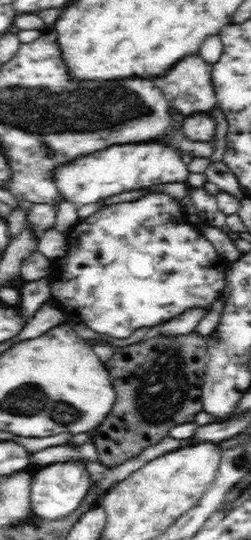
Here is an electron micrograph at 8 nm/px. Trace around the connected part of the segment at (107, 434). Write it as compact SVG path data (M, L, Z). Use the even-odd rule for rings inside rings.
M194 331L187 335L158 335L132 346L124 346L115 352L108 362L106 370L112 379L116 395L113 406L103 423L96 428L90 442L96 445L96 453L100 455L100 463L108 468L115 468L140 454L144 448L158 444L162 438L168 437L169 431L178 424L194 423L195 416L202 412L202 389L207 358L208 337L200 336Z

